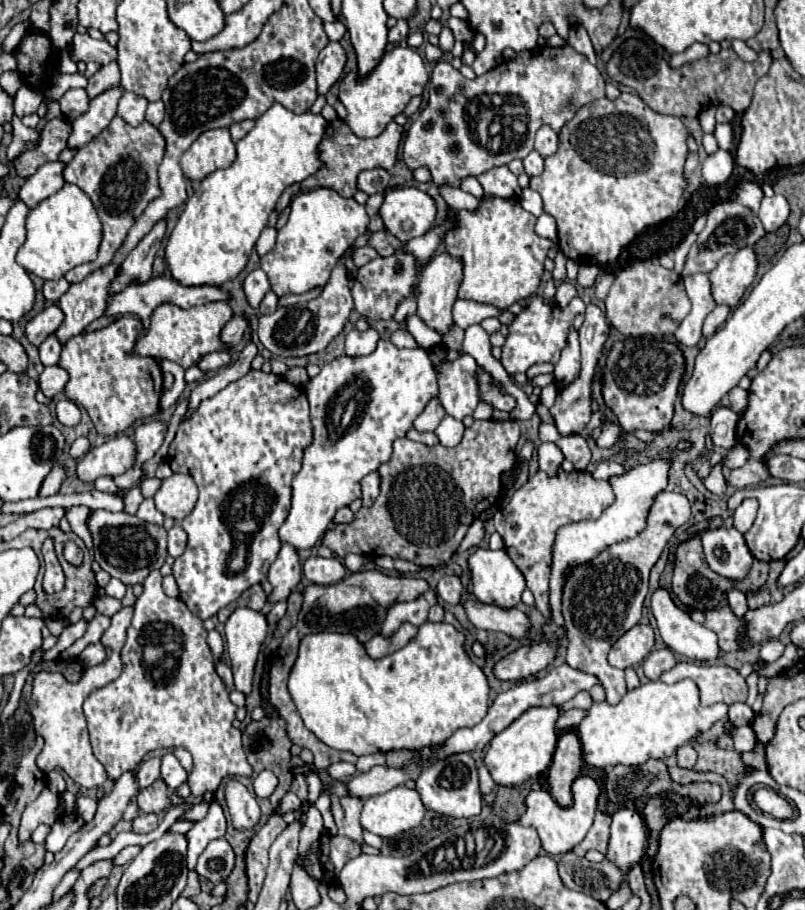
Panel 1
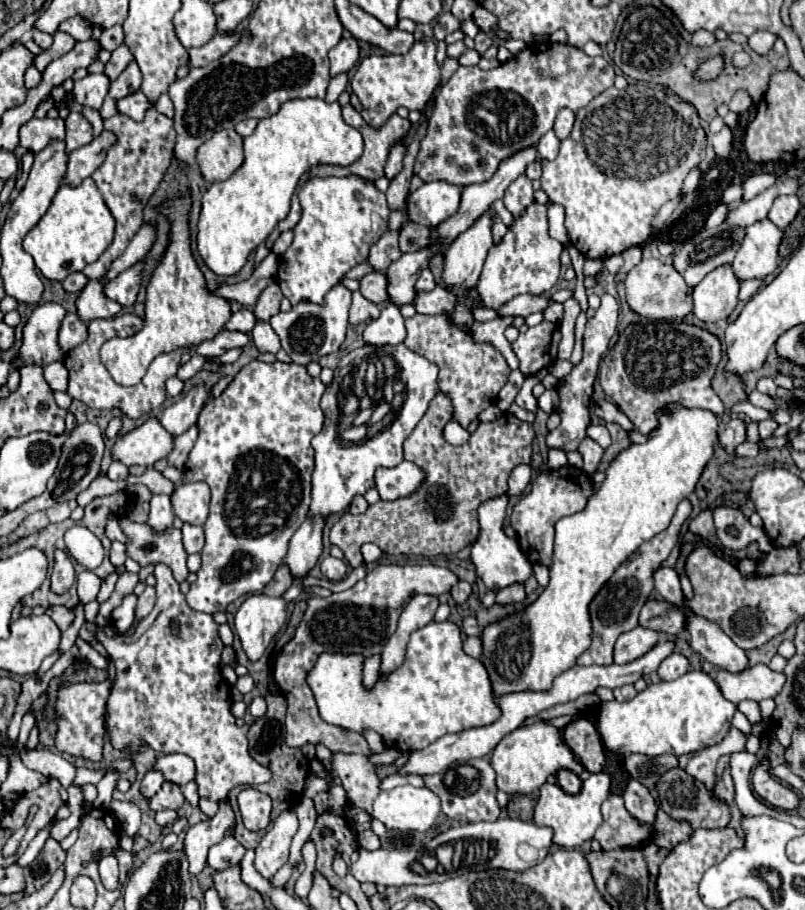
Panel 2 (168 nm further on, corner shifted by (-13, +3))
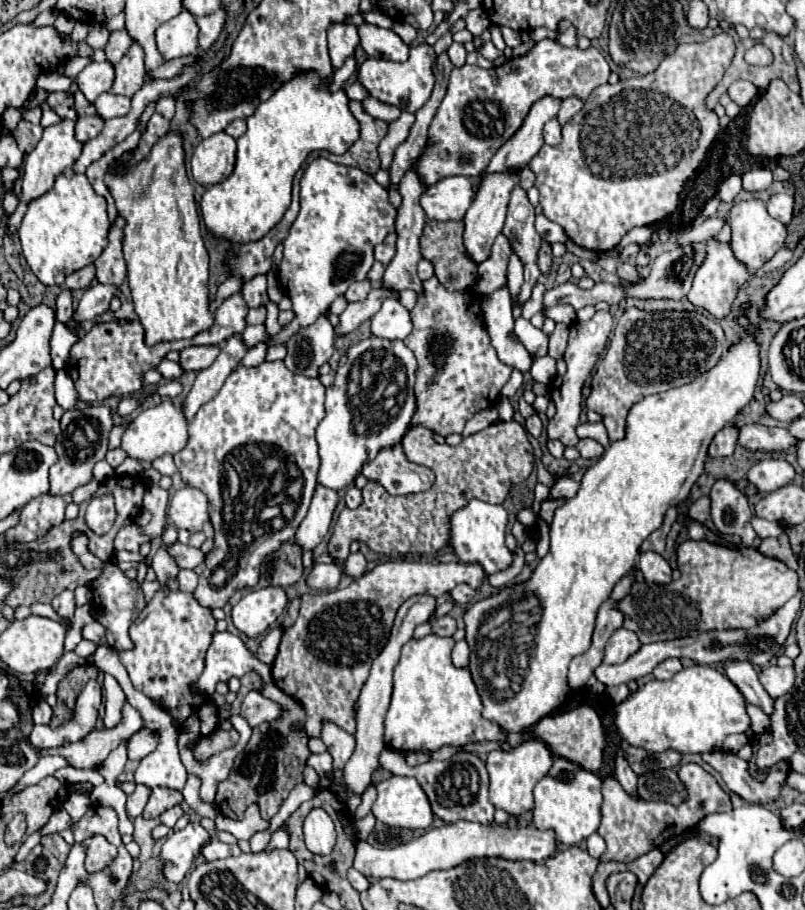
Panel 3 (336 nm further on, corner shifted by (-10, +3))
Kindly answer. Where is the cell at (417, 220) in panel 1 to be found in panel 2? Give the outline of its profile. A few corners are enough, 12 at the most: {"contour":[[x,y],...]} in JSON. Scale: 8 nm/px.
{"contour":[[424,183],[408,197],[408,219],[440,225],[458,211],[462,187]]}

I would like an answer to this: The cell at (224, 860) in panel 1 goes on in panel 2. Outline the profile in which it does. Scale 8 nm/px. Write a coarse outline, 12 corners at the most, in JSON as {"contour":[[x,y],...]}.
{"contour":[[232,835],[210,847],[216,871],[240,863],[246,849]]}

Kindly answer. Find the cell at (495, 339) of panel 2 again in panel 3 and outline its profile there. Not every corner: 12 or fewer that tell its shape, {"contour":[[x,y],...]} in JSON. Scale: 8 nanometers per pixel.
{"contour":[[519,185],[511,191],[503,235],[525,267],[523,307],[539,279],[535,211]]}

